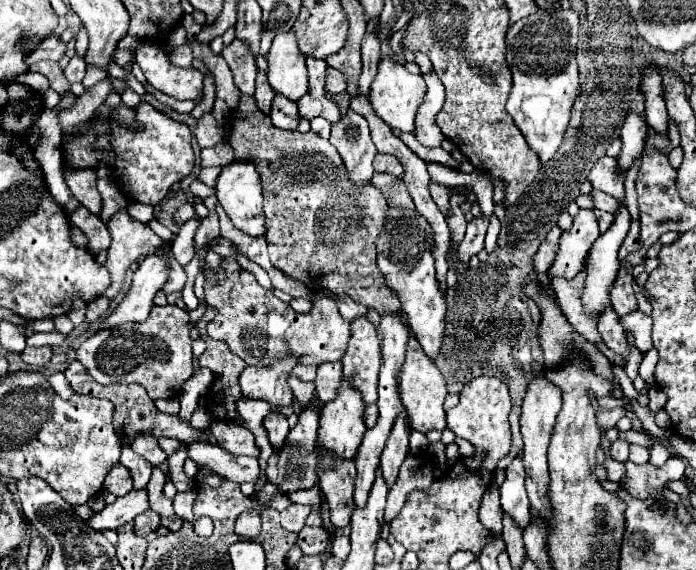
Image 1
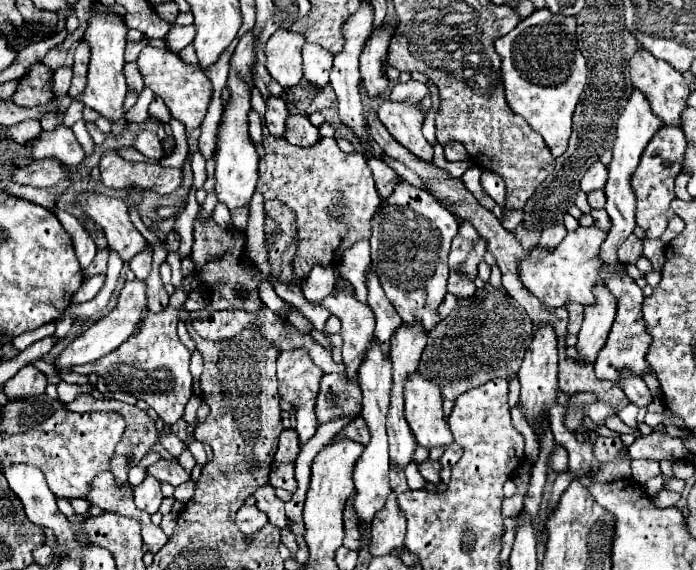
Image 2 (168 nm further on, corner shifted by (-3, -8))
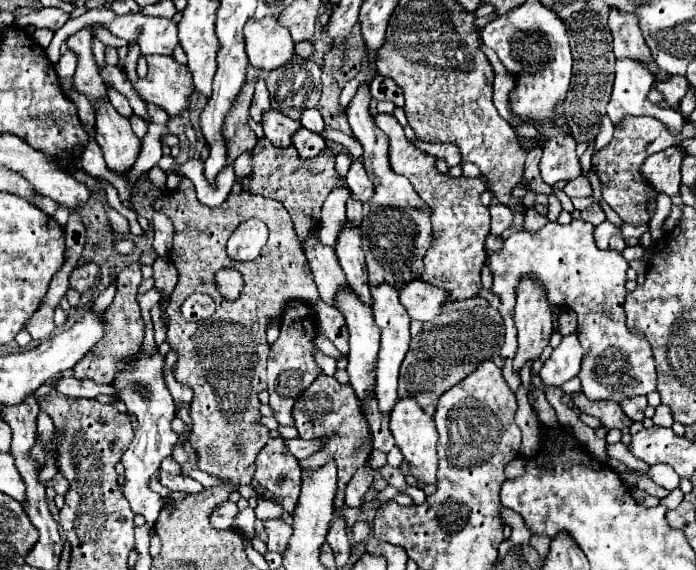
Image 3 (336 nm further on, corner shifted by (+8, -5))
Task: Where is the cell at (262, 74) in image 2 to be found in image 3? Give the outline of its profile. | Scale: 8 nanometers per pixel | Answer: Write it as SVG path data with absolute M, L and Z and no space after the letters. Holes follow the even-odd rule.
M259 78L257 80L257 86L255 86L255 96L253 96L253 102L251 102L251 118L255 122L261 122L261 116L263 112L267 112L271 108L271 100L269 100L269 92L265 88L265 80Z

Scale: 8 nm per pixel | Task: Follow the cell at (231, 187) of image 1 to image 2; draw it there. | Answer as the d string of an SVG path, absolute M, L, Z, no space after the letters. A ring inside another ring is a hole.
M246 33L232 59L230 59L230 75L228 75L228 85L230 85L230 103L222 115L224 125L220 127L218 133L218 143L216 143L216 197L220 203L224 203L230 211L238 207L250 207L250 199L256 191L258 183L258 153L254 145L250 143L248 137L248 111L250 111L250 87L254 85L252 81L252 63L254 63L254 33Z

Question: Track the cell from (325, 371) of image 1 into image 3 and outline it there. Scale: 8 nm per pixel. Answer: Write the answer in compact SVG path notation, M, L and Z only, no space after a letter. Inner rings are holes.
M321 374L297 400L293 406L293 418L295 418L295 428L299 432L299 438L303 440L325 440L325 444L309 458L299 460L299 466L303 472L313 472L321 468L325 462L335 460L337 464L337 516L341 514L345 506L345 486L353 478L353 474L363 468L369 460L373 438L369 432L369 426L361 414L361 406L357 404L357 396L353 396L353 388L339 384L335 378ZM367 446L367 448L363 448Z

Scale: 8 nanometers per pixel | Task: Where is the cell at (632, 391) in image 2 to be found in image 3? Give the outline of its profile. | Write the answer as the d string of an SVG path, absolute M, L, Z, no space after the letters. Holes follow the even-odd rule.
M635 396L631 400L623 400L621 408L633 422L643 422L645 408L647 408L647 398L645 396Z

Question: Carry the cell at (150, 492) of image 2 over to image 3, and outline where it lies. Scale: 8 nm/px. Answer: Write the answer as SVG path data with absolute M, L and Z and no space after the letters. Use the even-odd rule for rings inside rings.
M139 350L135 368L129 372L119 372L115 376L113 386L117 388L117 394L123 398L125 406L133 416L137 418L137 428L135 436L123 454L123 466L125 466L125 498L133 510L133 514L141 514L149 524L153 524L163 508L163 498L149 490L149 478L159 470L159 464L163 458L171 456L177 444L177 434L171 430L171 420L175 418L173 414L173 398L165 386L165 376L163 376L163 366L165 358L155 352L155 354L143 354Z

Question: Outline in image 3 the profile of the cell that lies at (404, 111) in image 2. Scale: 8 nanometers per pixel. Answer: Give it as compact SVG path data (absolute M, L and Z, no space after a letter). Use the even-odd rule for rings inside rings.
M377 114L375 124L389 136L389 162L395 174L409 178L419 198L431 210L433 244L425 252L423 272L419 280L443 288L449 296L447 302L475 298L481 290L481 268L487 262L485 236L489 234L489 210L481 204L481 194L487 190L481 178L451 178L439 174L435 168L437 158L419 152L403 134L401 124L391 114Z

